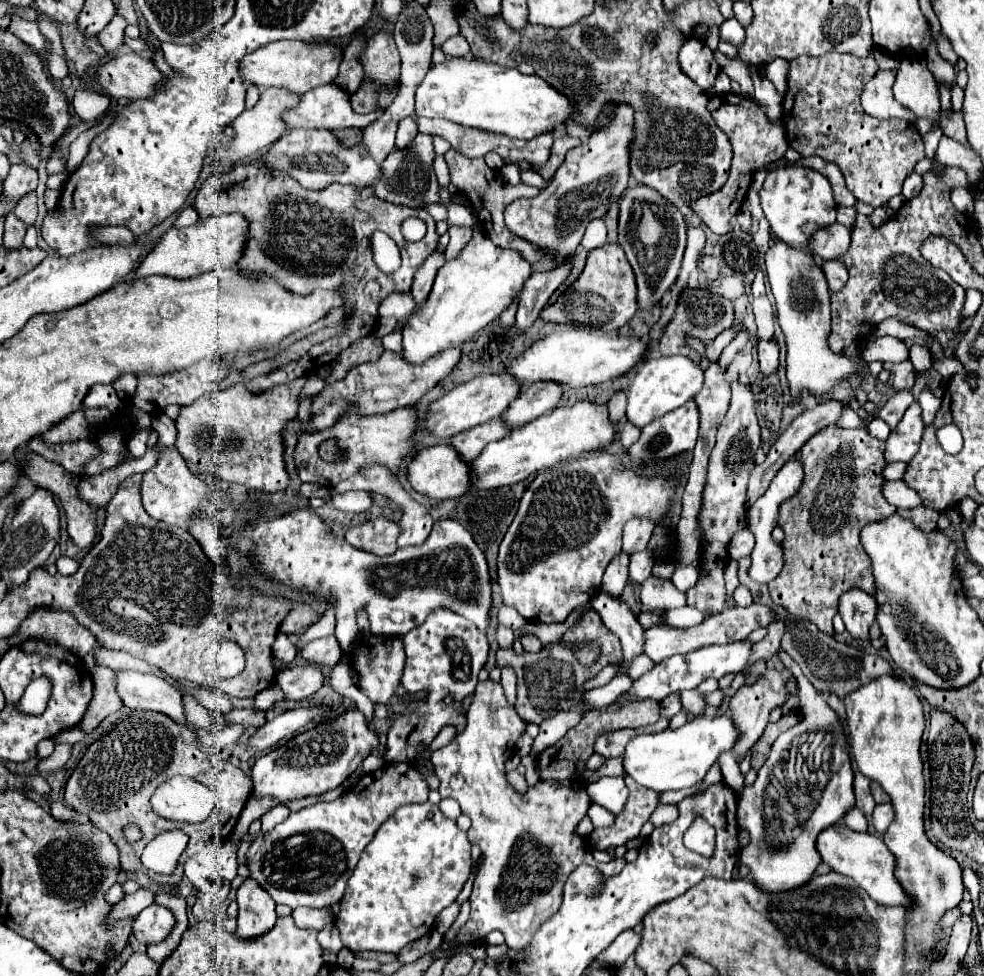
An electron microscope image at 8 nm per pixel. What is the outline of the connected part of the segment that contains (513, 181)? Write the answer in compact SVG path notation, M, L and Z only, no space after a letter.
M513 163L513 165L505 165L501 169L501 175L505 179L507 185L517 185L519 183L519 167Z

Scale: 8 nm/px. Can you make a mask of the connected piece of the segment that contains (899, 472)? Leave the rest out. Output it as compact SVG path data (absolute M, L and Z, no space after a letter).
M889 463L883 471L883 477L887 477L887 481L893 481L893 479L901 479L905 473L905 463Z

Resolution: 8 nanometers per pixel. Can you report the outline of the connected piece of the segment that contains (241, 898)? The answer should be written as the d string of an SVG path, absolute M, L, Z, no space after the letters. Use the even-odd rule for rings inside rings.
M245 879L245 883L237 891L239 915L237 915L237 931L235 935L241 939L255 939L263 933L269 933L275 927L277 913L275 901L267 897L265 889L255 885L253 879Z

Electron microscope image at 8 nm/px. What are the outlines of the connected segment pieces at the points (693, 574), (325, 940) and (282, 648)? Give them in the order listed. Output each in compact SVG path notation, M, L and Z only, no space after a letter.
M697 558L690 565L676 569L672 575L671 581L673 581L673 584L679 591L686 592L697 583L699 574L700 558Z
M335 925L323 927L323 929L319 931L317 939L319 939L319 943L321 943L323 949L329 949L329 951L333 951L333 953L337 953L337 951L343 949L343 941L341 941L339 929L335 929Z
M279 633L277 639L275 639L275 643L273 643L273 657L289 665L289 663L295 659L295 655L297 655L297 649L295 649L295 645L291 643L291 639L289 639L287 635Z

